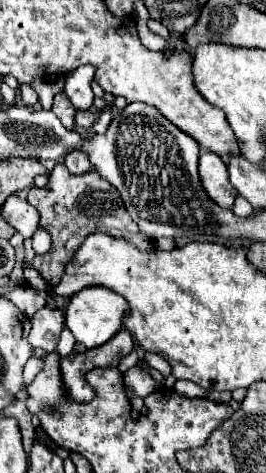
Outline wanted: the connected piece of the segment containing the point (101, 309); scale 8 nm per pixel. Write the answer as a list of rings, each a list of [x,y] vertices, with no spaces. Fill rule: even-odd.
[[[87,286],[71,298],[67,306],[65,322],[77,342],[83,342],[87,348],[97,348],[109,342],[123,328],[123,318],[127,312],[129,312],[129,306],[121,294],[103,286]]]

